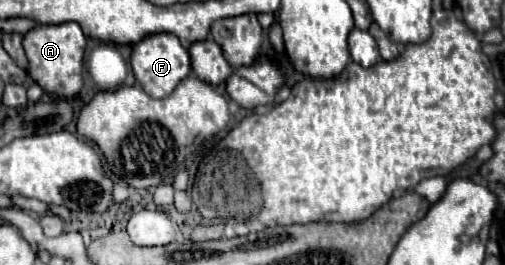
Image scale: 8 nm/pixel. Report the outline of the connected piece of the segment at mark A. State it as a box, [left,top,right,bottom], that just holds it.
[23,22,87,98]

